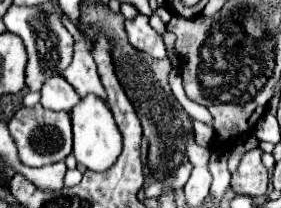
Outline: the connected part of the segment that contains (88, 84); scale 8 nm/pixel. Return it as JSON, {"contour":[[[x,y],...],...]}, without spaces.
{"contour":[[[64,17],[64,25],[68,27],[68,31],[74,35],[76,45],[74,45],[74,59],[70,63],[70,67],[64,69],[62,77],[74,87],[74,91],[84,97],[84,95],[96,95],[98,99],[106,101],[106,91],[100,83],[100,77],[96,73],[96,63],[90,55],[90,45],[86,39],[80,37],[78,29],[68,21],[68,17]]]}

